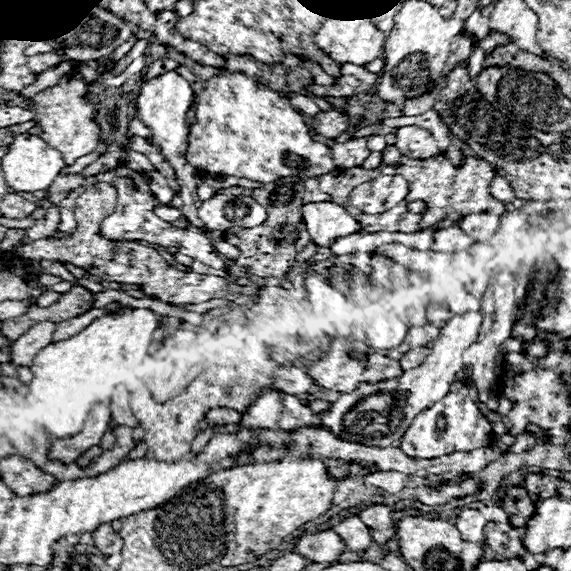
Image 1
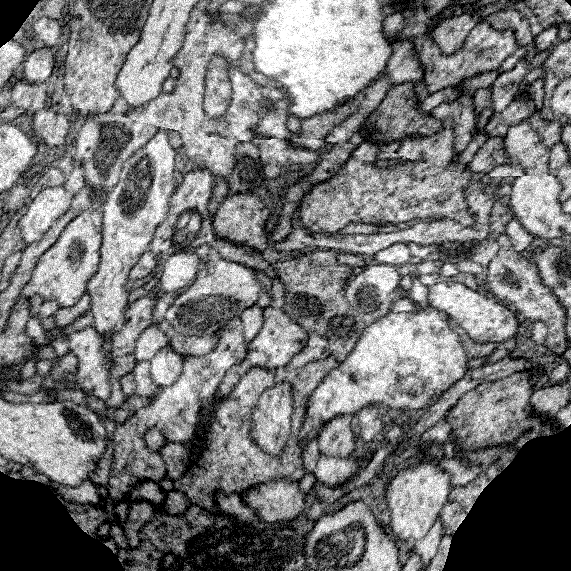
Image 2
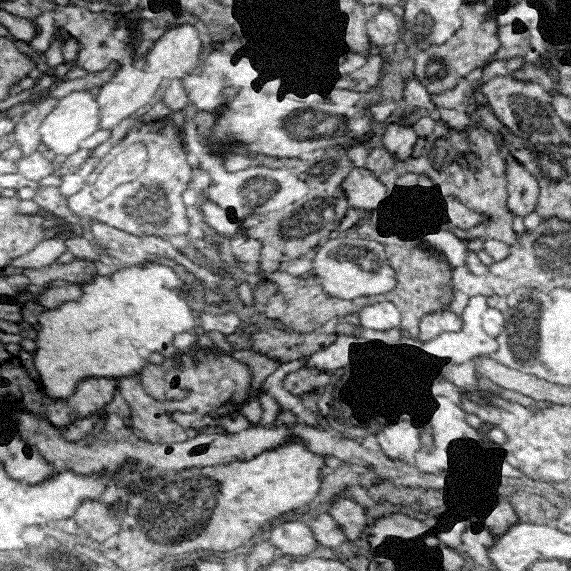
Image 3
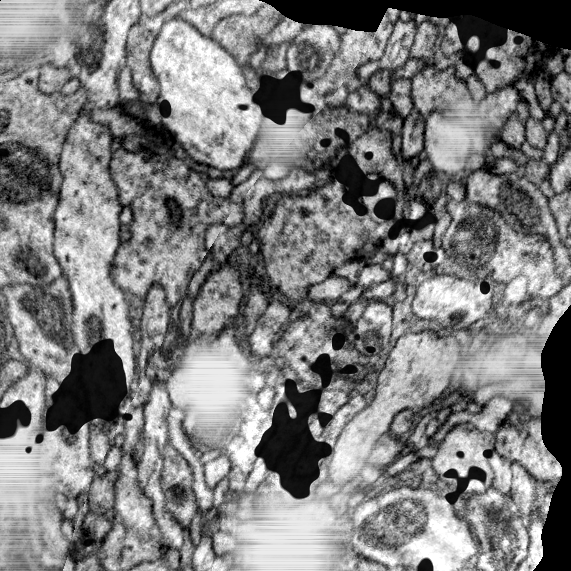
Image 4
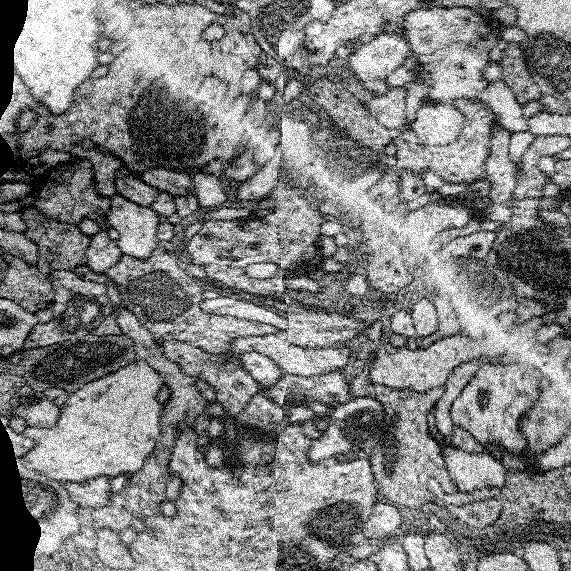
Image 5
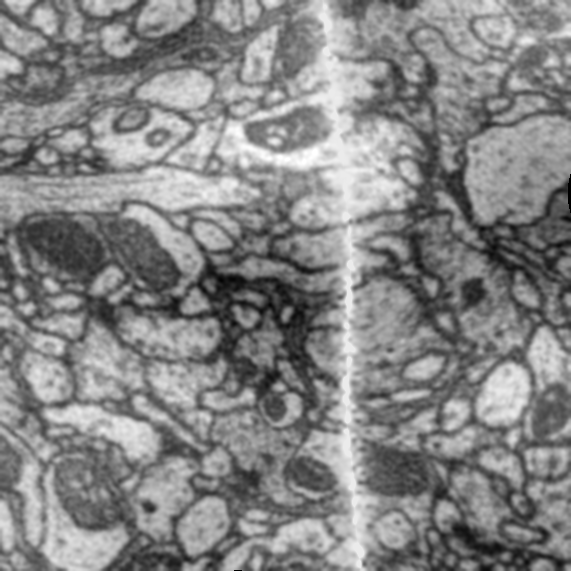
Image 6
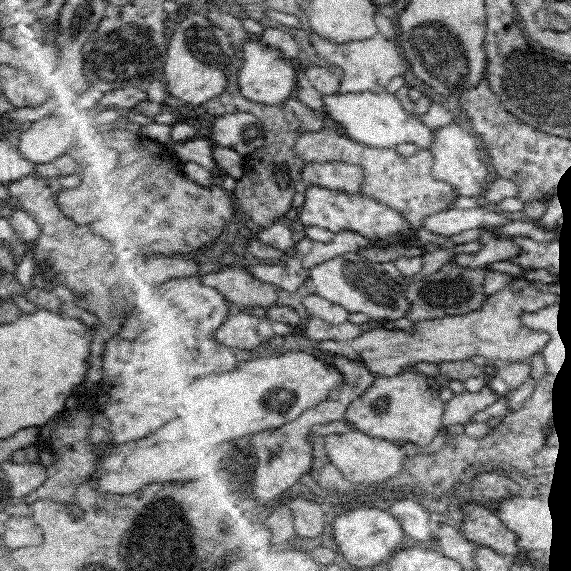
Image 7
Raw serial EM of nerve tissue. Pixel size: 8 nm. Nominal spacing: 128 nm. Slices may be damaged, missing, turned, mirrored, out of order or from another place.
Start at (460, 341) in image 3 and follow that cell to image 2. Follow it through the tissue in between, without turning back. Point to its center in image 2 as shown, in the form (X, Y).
(137, 202)

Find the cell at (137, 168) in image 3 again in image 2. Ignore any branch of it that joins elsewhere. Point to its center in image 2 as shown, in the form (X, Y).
(359, 194)

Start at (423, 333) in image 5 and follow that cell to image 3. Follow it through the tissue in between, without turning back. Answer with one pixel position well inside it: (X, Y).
(384, 316)

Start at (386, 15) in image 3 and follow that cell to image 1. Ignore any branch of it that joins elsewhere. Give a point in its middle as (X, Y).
(356, 81)

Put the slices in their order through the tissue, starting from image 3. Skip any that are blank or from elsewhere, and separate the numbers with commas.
3, 1, 2, 4, 7, 6, 5

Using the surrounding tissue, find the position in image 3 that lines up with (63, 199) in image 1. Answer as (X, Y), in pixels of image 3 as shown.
(92, 166)

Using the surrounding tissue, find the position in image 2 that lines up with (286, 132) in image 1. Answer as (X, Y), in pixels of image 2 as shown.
(392, 377)

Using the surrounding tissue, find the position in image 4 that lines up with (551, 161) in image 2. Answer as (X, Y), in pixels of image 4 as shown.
(472, 93)

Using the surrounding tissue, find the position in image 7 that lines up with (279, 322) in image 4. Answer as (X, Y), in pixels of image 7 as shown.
(252, 225)

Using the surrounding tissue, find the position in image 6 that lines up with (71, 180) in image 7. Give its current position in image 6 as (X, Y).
(477, 354)

